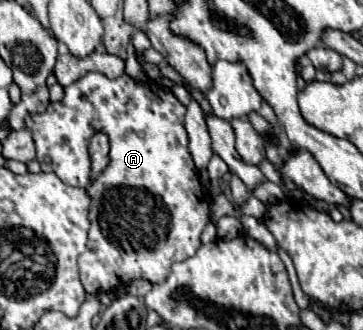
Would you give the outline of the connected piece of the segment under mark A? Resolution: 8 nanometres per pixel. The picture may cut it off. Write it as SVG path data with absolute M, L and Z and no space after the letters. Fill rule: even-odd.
M86 73L82 79L74 81L72 85L68 85L66 89L66 95L62 101L58 103L50 103L46 107L46 111L42 113L32 113L24 119L26 127L30 129L32 133L32 139L34 139L34 145L36 145L36 161L40 163L42 171L54 171L64 183L68 185L78 185L78 187L86 187L90 197L92 197L92 205L90 205L90 231L88 231L88 245L86 245L86 251L78 257L78 267L80 267L80 279L82 279L82 285L86 289L86 293L90 295L96 295L100 291L122 291L130 281L134 279L148 279L150 283L162 283L168 273L170 273L170 267L176 263L176 261L184 261L188 257L192 257L196 253L196 249L202 245L200 241L200 235L204 231L204 227L210 223L210 205L208 205L208 199L204 195L204 189L202 189L202 183L196 175L196 167L194 167L194 161L190 157L190 151L188 151L188 135L186 135L186 129L184 129L184 115L186 115L186 107L172 95L172 91L168 91L166 87L160 87L156 83L142 83L142 81L136 81L128 75L122 75L118 79L108 79L104 73ZM96 131L106 131L112 139L112 147L110 147L110 165L108 169L102 173L102 177L98 177L96 181L90 181L90 155L88 155L88 139L96 133Z

